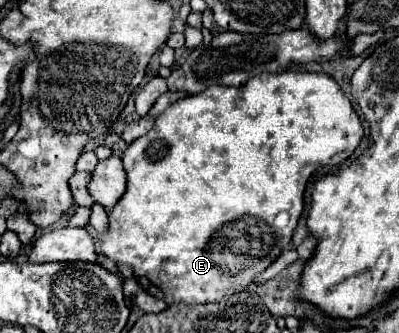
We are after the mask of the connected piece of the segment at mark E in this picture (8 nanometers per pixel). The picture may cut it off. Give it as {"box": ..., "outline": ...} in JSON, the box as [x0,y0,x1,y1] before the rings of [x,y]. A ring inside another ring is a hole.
{"box":[98,73,364,305],"outline":[[[274,73],[274,75],[258,75],[252,77],[250,83],[238,87],[208,87],[206,91],[198,95],[188,95],[184,99],[178,99],[172,103],[154,123],[152,131],[144,137],[136,139],[128,145],[128,149],[122,155],[124,171],[128,177],[126,193],[122,199],[112,207],[108,213],[108,229],[104,233],[98,233],[98,247],[100,251],[110,257],[116,263],[130,265],[134,269],[134,277],[140,283],[140,287],[160,297],[166,305],[174,303],[186,303],[186,305],[200,305],[200,303],[214,303],[218,299],[230,297],[238,291],[248,289],[248,285],[254,281],[256,275],[260,275],[266,267],[270,267],[280,253],[290,245],[292,233],[300,221],[300,215],[304,211],[304,191],[310,175],[324,165],[338,165],[346,161],[354,149],[358,147],[364,131],[360,125],[358,115],[354,113],[350,101],[344,97],[340,87],[324,73]],[[286,211],[290,215],[290,221],[286,227],[276,227],[274,219],[278,213]]]}

